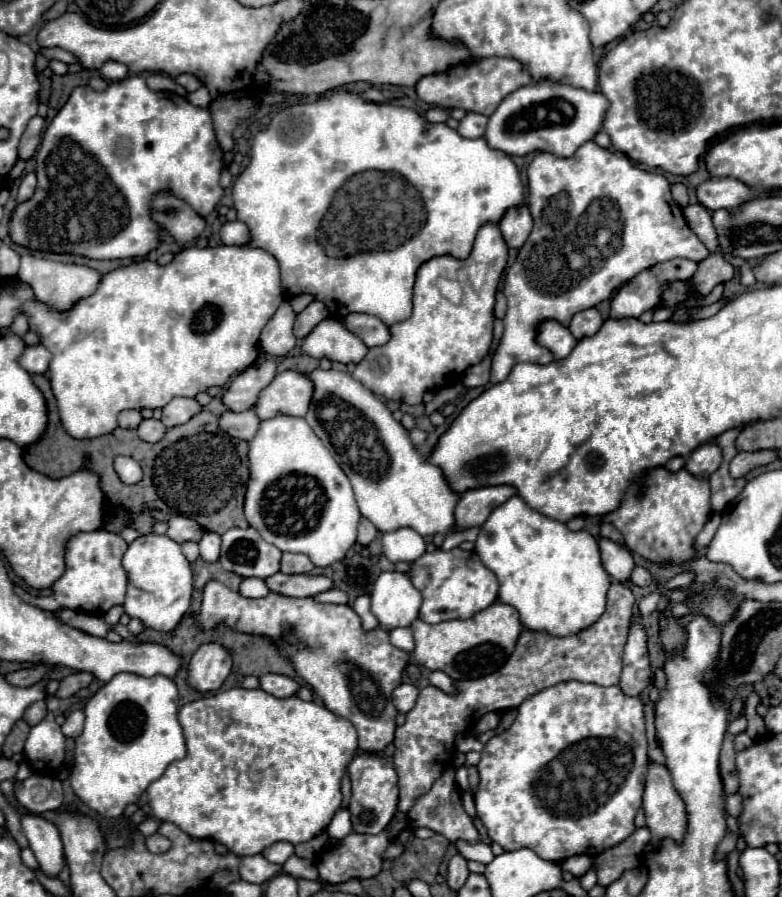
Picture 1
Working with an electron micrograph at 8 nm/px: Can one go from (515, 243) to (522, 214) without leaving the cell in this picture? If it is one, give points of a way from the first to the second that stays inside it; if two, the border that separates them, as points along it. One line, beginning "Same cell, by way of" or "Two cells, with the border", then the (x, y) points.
Same cell, by way of (524, 229)

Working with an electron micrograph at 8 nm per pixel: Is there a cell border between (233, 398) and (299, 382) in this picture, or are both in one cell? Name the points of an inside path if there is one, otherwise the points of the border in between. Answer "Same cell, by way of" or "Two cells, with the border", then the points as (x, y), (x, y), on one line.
Two cells, with the border (253, 409), (258, 404), (260, 393), (266, 387), (268, 387), (270, 383), (272, 383), (272, 381), (276, 378), (277, 373)

